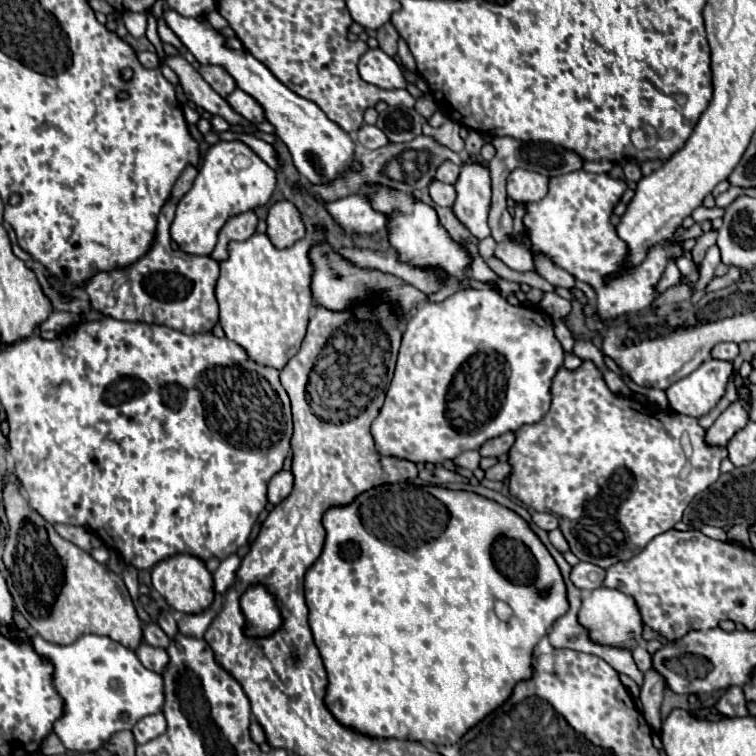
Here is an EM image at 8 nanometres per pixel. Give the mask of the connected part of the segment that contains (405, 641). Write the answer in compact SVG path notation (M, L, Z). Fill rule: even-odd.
M393 484L377 486L377 488L371 488L371 490L363 492L361 496L357 496L355 502L349 504L349 506L329 508L323 516L323 526L327 530L323 552L317 558L315 566L311 566L305 574L305 602L307 602L307 608L309 608L309 622L313 618L313 638L315 638L315 644L319 648L319 654L323 658L323 664L325 664L325 670L327 670L327 680L329 680L327 694L325 694L325 706L335 716L335 720L339 724L359 732L359 734L365 734L365 736L415 740L415 742L431 742L431 744L437 744L437 746L441 746L441 744L447 746L447 744L459 742L461 736L469 728L473 728L475 724L479 724L479 720L483 720L483 716L491 714L495 708L499 708L503 702L507 702L507 698L511 696L511 692L513 692L513 688L519 680L531 678L531 672L533 672L531 670L531 656L533 656L535 644L543 636L547 636L549 626L559 616L563 616L567 612L569 604L567 604L565 582L563 582L563 576L559 572L559 566L555 564L555 560L551 558L551 554L547 552L543 542L535 536L535 532L529 528L529 524L519 514L515 514L513 510L509 510L509 508L505 508L505 506L493 502L493 500L487 500L487 498L475 494L475 492L445 490L445 488L437 488L437 486L423 486L419 490L421 490L421 500L425 500L423 504L425 504L425 510L427 510L427 514L423 510L423 516L421 516L421 540L413 540L413 512L409 512L409 508L403 508L403 500L413 500L413 496L415 496L413 486L411 488L401 488L401 486L393 486ZM429 502L441 502L445 506L445 512L447 512L445 524L443 524L443 520L441 520L441 524L429 522ZM499 536L519 540L531 550L531 554L537 562L537 568L535 568L533 576L525 576L523 584L515 584L515 582L507 580L495 568L493 558L491 558L491 546ZM495 600L499 604L496 612L500 613L501 605L501 612L508 613L506 621L501 622L495 616L495 612L493 612Z

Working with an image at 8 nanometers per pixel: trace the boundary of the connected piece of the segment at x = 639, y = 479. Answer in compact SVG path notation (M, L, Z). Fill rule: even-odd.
M583 360L583 364L577 370L567 370L565 366L559 368L555 374L555 380L551 380L551 408L545 414L545 418L537 424L523 426L515 432L515 444L509 450L509 464L511 464L511 476L509 476L509 494L519 498L525 506L537 510L537 512L551 512L559 516L559 530L563 532L565 540L569 542L569 550L581 560L591 562L599 568L609 568L611 564L631 560L631 556L639 554L657 534L671 530L683 516L683 510L687 504L705 488L709 488L719 478L719 464L727 458L725 448L715 448L705 444L705 430L697 424L691 416L681 416L673 412L665 412L655 405L642 405L632 397L623 397L613 394L609 386L603 380L601 370L591 362Z

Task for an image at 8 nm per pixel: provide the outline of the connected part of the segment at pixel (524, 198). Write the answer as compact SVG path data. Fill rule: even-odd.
M517 168L507 178L507 196L521 204L537 202L547 194L547 184L549 184L549 178L539 176L537 172L531 172L531 170Z

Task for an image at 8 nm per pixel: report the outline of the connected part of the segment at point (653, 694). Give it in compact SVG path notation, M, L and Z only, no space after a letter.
M649 668L645 672L645 684L641 686L639 700L643 704L643 716L655 732L659 732L659 728L661 728L661 702L663 702L665 688L667 688L667 684L665 684L663 676L659 676L659 672L655 672L655 668Z

